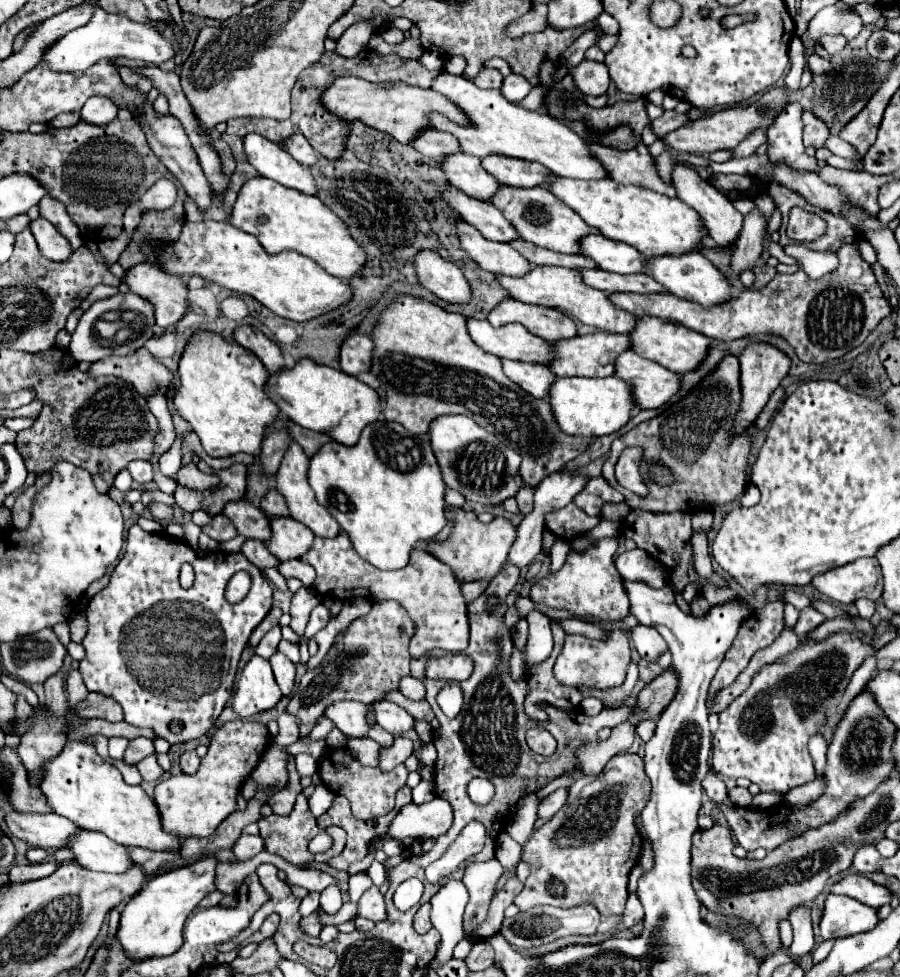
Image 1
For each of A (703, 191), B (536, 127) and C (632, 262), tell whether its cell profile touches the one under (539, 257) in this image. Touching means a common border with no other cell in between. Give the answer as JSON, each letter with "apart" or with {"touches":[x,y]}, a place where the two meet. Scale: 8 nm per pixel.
{"A":"apart","B":"apart","C":{"touches":[591,259]}}

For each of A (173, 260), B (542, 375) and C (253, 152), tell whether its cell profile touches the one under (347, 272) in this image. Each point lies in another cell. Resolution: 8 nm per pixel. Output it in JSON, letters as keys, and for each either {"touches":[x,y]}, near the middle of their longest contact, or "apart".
{"A":{"touches":[285,250]},"B":"apart","C":{"touches":[287,186]}}

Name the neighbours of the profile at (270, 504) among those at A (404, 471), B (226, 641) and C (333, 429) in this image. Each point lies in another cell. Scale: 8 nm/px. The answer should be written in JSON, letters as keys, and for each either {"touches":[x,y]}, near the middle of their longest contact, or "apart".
{"A":"apart","B":"apart","C":"apart"}

